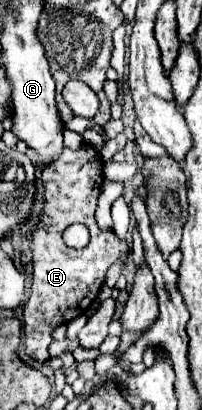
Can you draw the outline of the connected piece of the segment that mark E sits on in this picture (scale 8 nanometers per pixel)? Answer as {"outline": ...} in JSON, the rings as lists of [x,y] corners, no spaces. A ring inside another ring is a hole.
{"outline":[[[82,142],[78,150],[64,148],[62,154],[42,170],[42,210],[30,230],[34,278],[30,298],[24,304],[24,350],[40,364],[50,360],[48,346],[52,344],[52,330],[80,316],[96,300],[108,268],[130,252],[126,240],[120,240],[112,230],[102,230],[94,218],[102,188],[102,166],[104,160],[100,152],[92,144]],[[74,222],[82,222],[90,230],[90,242],[82,250],[68,248],[62,240],[62,232]]]}

